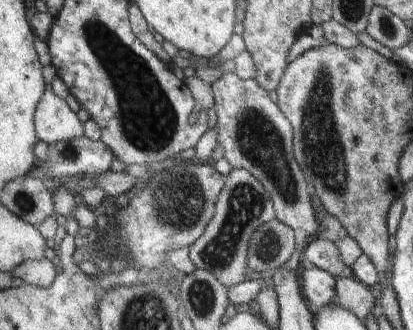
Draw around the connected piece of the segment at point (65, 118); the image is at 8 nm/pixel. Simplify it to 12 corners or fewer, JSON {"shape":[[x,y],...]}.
{"shape":[[46,85],[34,113],[38,140],[84,135],[77,114]]}

